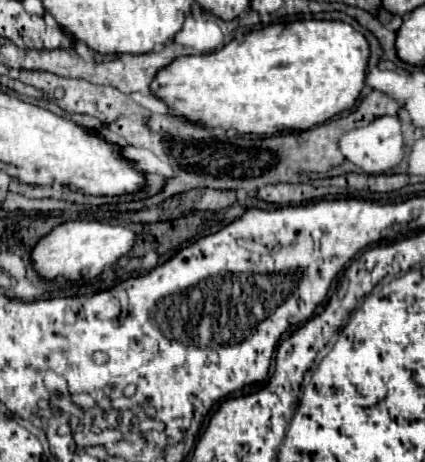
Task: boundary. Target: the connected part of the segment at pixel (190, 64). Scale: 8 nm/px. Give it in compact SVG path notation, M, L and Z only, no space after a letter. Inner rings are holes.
M294 20L294 22L282 22L282 24L272 24L268 28L252 30L244 36L242 42L232 40L228 42L220 52L210 52L210 54L196 54L196 56L178 56L174 58L168 66L160 68L150 84L152 94L166 102L166 106L174 112L180 112L180 116L188 122L198 122L206 128L222 128L222 130L236 130L238 134L262 134L262 136L272 136L276 132L302 132L310 130L318 124L324 124L332 116L340 114L342 110L348 110L354 106L354 102L360 96L360 90L364 88L364 76L366 76L366 62L368 62L368 42L366 38L356 32L350 24L344 22L326 22L326 20Z

